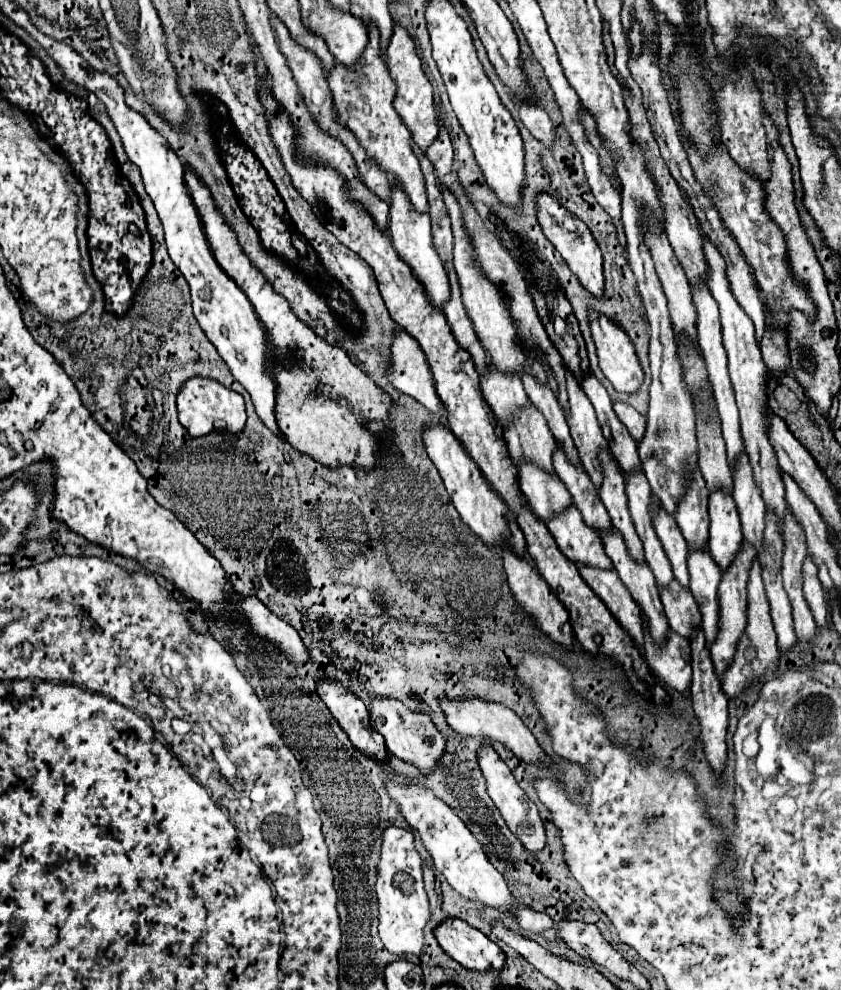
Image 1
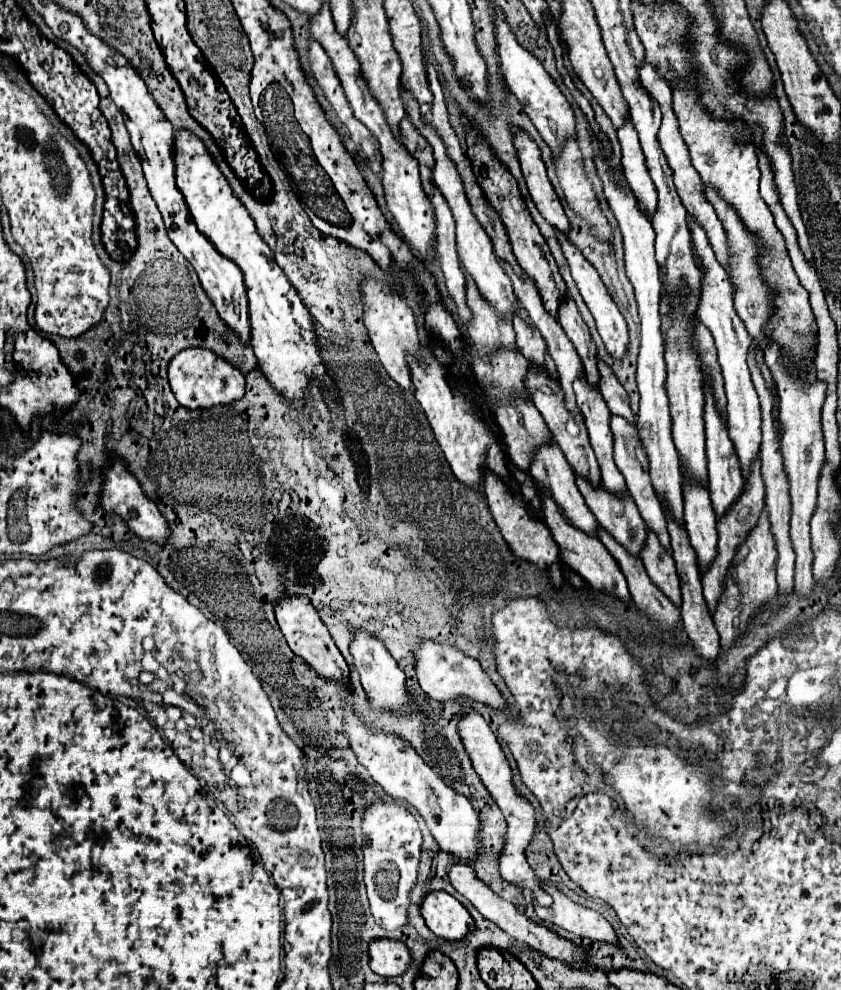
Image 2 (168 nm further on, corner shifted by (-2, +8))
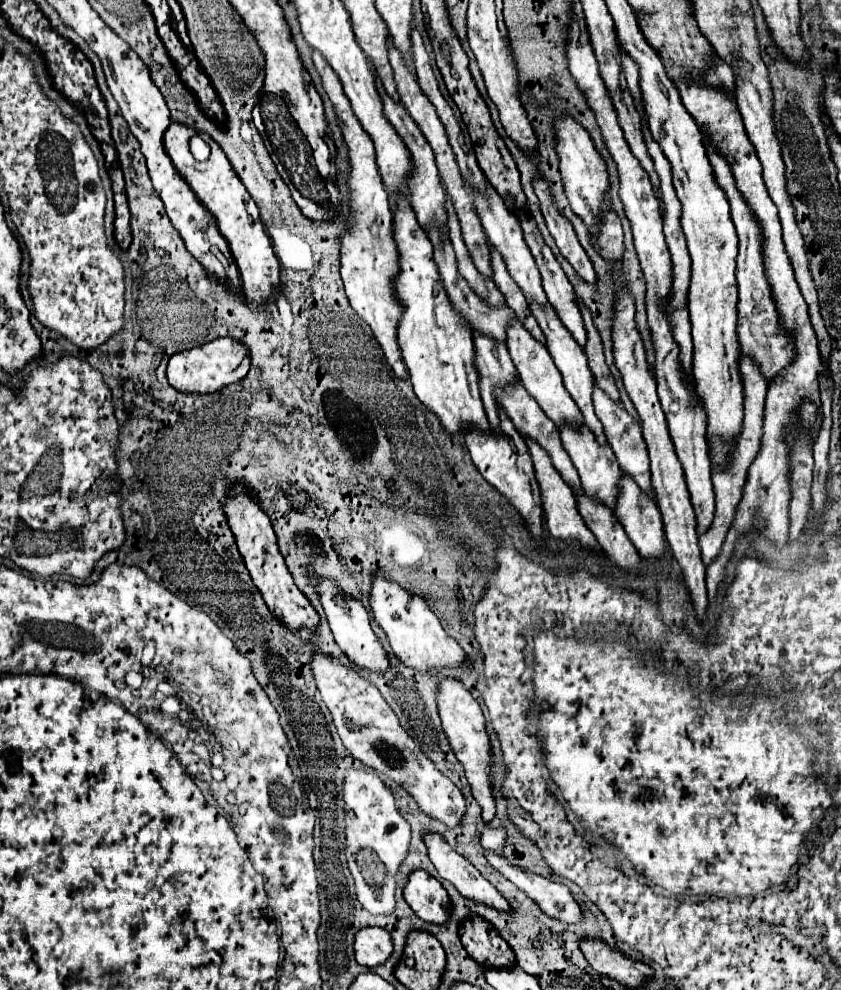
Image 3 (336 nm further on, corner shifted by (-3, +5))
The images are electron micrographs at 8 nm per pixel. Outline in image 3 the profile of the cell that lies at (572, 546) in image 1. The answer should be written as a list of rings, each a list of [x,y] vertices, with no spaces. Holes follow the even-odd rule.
[[[517,382],[517,390],[513,390],[513,394],[497,394],[497,402],[501,404],[501,408],[505,406],[505,412],[509,414],[509,418],[513,420],[513,424],[515,424],[515,428],[519,430],[519,432],[525,432],[525,434],[529,434],[531,438],[535,438],[547,452],[549,452],[549,456],[553,458],[553,466],[559,470],[559,474],[563,476],[563,480],[573,488],[573,492],[577,494],[577,492],[581,492],[581,482],[579,482],[579,474],[577,474],[577,470],[575,470],[575,466],[573,466],[573,462],[571,462],[571,458],[569,458],[569,454],[565,452],[565,448],[561,446],[561,440],[559,440],[559,430],[557,430],[557,426],[545,416],[545,412],[537,406],[537,402],[529,396],[529,392],[521,386],[521,382]]]

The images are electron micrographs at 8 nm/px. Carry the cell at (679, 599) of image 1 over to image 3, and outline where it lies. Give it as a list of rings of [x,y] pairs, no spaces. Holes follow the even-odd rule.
[[[621,474],[621,498],[617,498],[615,516],[641,556],[657,560],[663,554],[665,534],[659,508],[627,474]]]

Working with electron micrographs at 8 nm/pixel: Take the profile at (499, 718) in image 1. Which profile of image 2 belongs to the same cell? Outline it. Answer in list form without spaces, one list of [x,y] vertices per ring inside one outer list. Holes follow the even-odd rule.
[[[424,641],[418,649],[414,649],[414,657],[418,661],[416,671],[418,671],[420,687],[430,699],[436,699],[440,703],[448,703],[448,701],[454,701],[454,699],[472,699],[472,701],[480,701],[480,703],[484,703],[484,705],[488,705],[496,711],[510,709],[504,695],[490,681],[490,677],[482,671],[480,663],[476,659],[464,655],[456,647]]]

